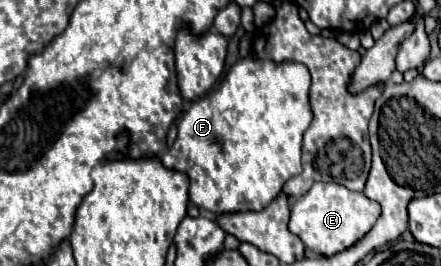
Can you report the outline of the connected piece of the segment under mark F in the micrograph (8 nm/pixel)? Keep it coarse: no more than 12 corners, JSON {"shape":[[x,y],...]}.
{"shape":[[240,58],[162,164],[212,214],[302,172],[300,62]]}

